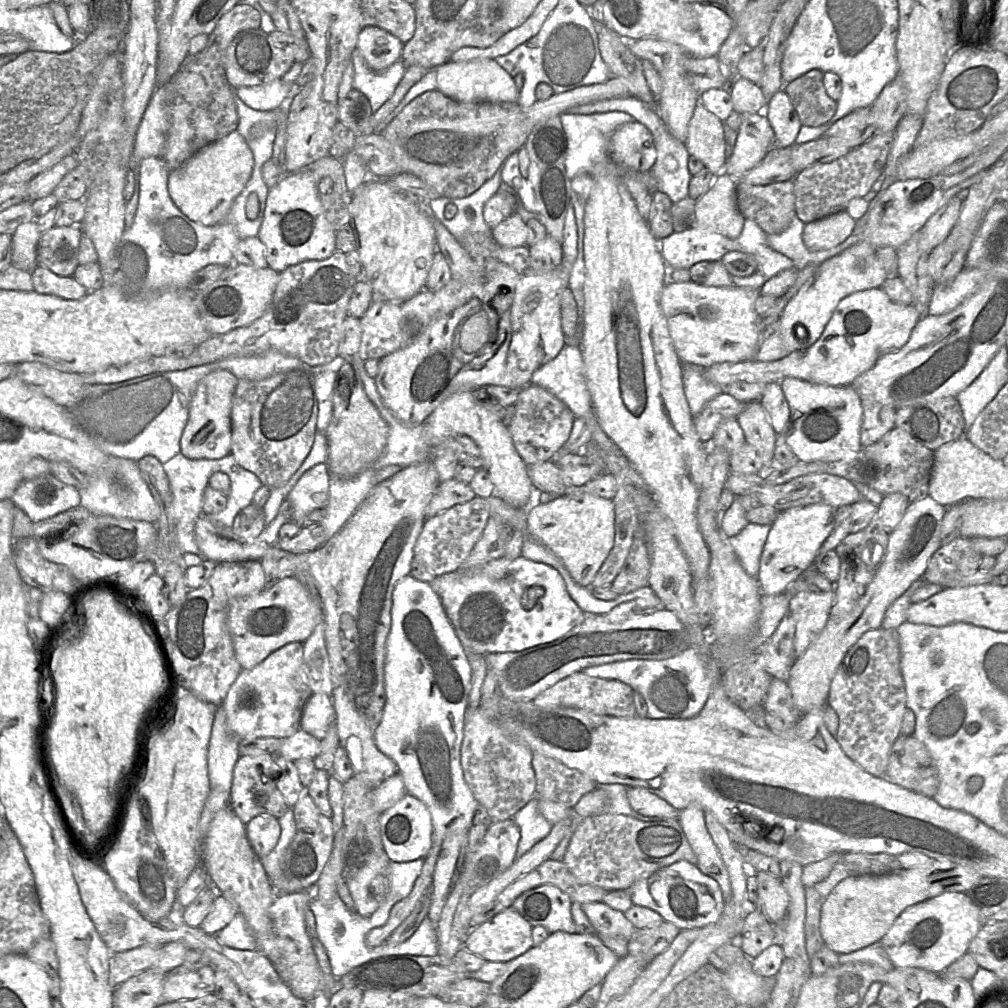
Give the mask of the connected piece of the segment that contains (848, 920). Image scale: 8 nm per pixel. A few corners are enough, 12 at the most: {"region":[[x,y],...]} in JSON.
{"region":[[950,861],[842,880],[823,904],[837,954],[879,942],[908,907],[967,893]]}

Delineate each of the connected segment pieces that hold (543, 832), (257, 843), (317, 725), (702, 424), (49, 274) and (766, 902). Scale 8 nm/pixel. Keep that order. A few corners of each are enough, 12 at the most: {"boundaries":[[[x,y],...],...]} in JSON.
{"boundaries":[[[535,796],[511,818],[520,831],[516,857],[545,839],[553,825]],[[262,814],[245,826],[257,856],[268,855],[281,834],[279,819]],[[312,693],[300,729],[322,740],[335,718],[331,696]],[[725,393],[694,416],[699,439],[709,443],[718,424],[737,419],[746,403]],[[37,265],[33,290],[67,300],[88,291],[73,276]],[[757,872],[759,908],[772,924],[788,914],[780,877]]]}

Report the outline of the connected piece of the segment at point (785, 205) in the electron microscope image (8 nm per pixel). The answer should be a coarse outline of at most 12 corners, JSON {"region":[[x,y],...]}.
{"region":[[794,179],[737,183],[745,219],[767,234],[797,215]]}

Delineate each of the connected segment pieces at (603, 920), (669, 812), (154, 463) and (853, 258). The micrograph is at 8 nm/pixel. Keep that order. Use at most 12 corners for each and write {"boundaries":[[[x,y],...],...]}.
{"boundaries":[[[604,902],[583,903],[597,936],[629,940],[637,930]],[[628,787],[632,809],[662,820],[677,809],[645,788]],[[153,456],[137,465],[160,510],[172,495],[163,465]],[[859,242],[817,265],[780,314],[788,351],[822,334],[841,299],[880,288]]]}

